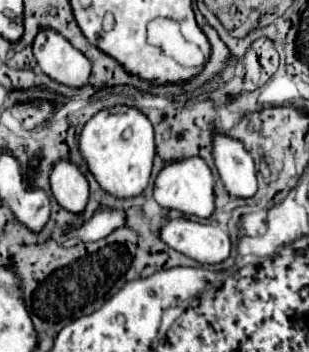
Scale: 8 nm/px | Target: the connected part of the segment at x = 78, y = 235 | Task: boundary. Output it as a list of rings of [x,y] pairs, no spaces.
[[[99,208],[89,222],[85,222],[79,230],[65,228],[59,236],[61,246],[73,246],[77,242],[93,242],[105,238],[109,232],[125,224],[125,214],[121,210]]]

